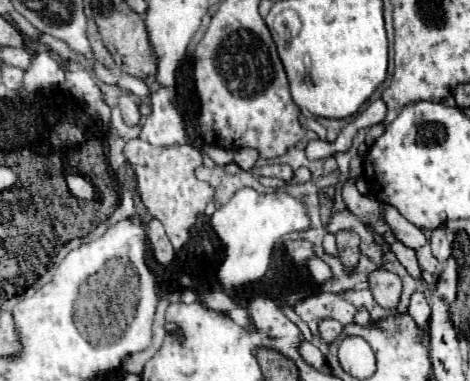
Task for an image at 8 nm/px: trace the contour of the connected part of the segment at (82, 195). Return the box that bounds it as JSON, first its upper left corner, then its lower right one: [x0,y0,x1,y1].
[66,174,94,200]

